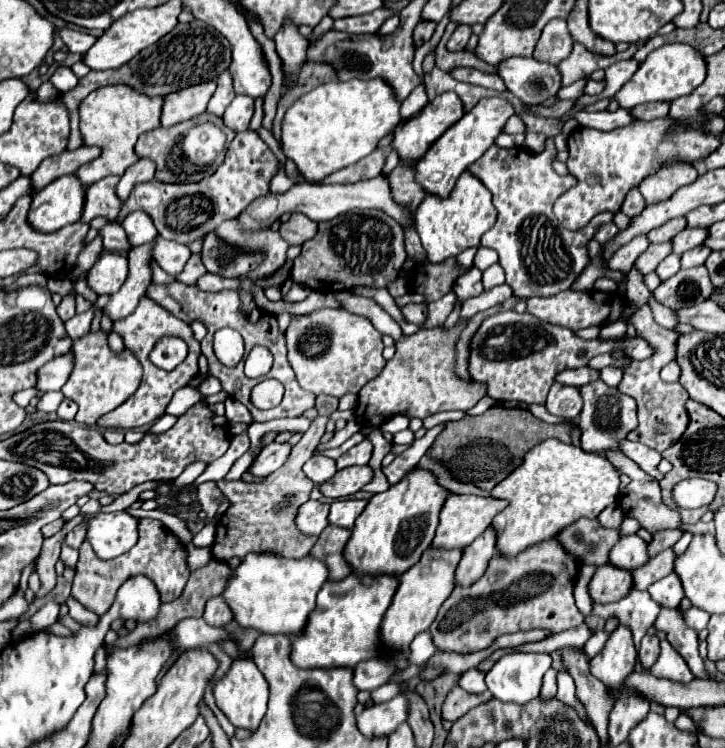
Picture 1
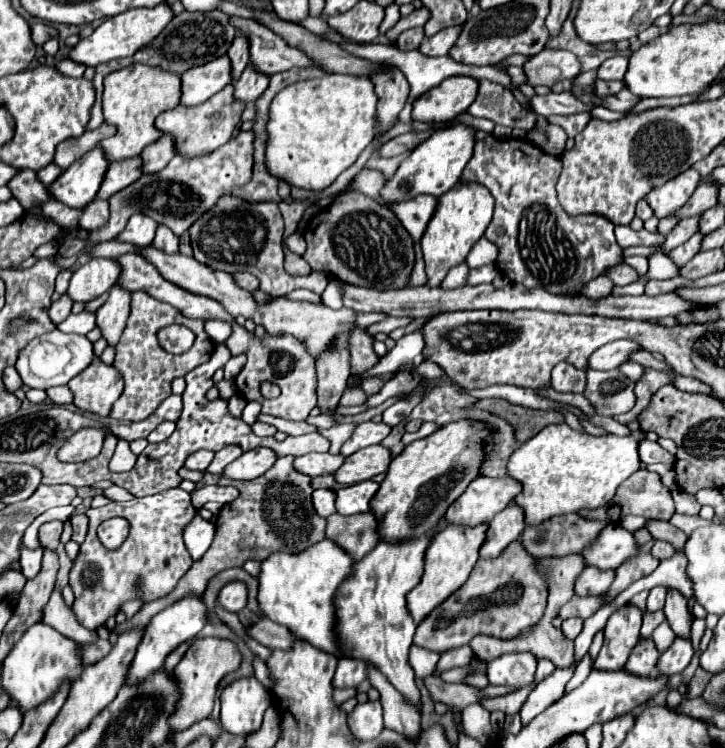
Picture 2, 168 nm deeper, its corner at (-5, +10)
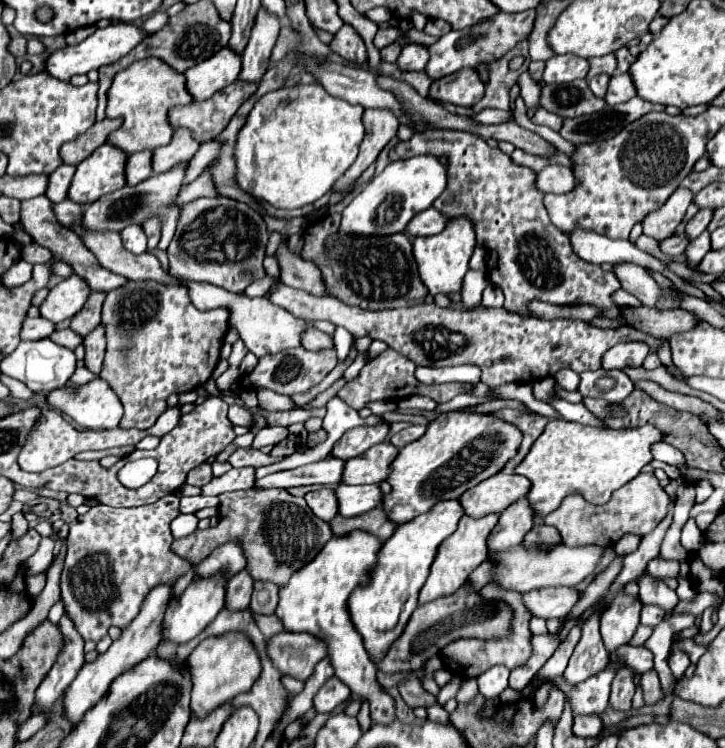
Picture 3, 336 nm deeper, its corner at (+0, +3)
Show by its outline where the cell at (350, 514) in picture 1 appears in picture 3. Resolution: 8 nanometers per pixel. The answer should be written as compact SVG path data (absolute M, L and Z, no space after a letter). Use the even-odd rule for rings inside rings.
M338 485L338 513L342 517L356 517L376 509L382 503L382 491L378 485Z

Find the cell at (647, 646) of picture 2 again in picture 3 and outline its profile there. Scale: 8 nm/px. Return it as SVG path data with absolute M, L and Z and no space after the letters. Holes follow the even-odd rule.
M622 667L614 681L612 681L612 693L610 693L610 705L614 709L624 709L628 711L632 707L632 697L636 691L636 683L634 683L634 669L632 667Z

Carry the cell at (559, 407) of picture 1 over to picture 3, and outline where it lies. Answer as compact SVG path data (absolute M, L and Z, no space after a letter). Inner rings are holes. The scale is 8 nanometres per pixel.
M560 369L560 371L554 375L554 379L556 379L556 383L558 383L562 389L566 389L566 391L576 391L576 389L578 389L578 381L580 381L580 377L578 377L572 369Z

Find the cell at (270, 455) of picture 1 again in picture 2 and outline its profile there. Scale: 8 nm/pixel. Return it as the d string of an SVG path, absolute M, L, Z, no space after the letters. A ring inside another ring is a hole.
M255 448L255 450L249 450L249 452L241 454L235 462L225 466L221 476L233 478L233 480L253 480L253 478L265 474L273 466L275 460L277 458L275 458L273 450Z

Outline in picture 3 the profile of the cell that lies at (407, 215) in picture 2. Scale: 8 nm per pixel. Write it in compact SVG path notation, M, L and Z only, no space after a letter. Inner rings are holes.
M430 207L430 209L416 213L416 217L412 217L412 221L406 227L406 235L410 235L410 237L434 235L444 229L444 223L446 223L446 217L440 211L436 211L434 207Z

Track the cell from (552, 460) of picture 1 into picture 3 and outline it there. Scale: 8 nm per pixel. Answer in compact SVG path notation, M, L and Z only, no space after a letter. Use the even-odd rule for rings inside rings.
M554 419L554 421L548 421L544 433L534 441L530 453L522 459L522 463L516 465L514 473L530 479L532 487L526 499L530 501L534 517L544 519L548 513L558 509L564 497L574 495L574 493L582 495L592 505L608 503L610 495L616 489L632 481L640 473L640 469L652 461L650 445L660 439L662 439L662 433L654 425L644 425L644 427L634 427L634 429L596 429L596 427L588 427L580 423L570 423L564 419Z

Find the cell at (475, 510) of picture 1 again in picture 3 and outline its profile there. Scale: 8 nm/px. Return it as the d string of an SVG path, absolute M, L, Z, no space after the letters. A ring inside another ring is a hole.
M496 473L460 497L464 513L480 519L488 513L502 513L508 505L522 499L530 489L530 481L520 475Z

